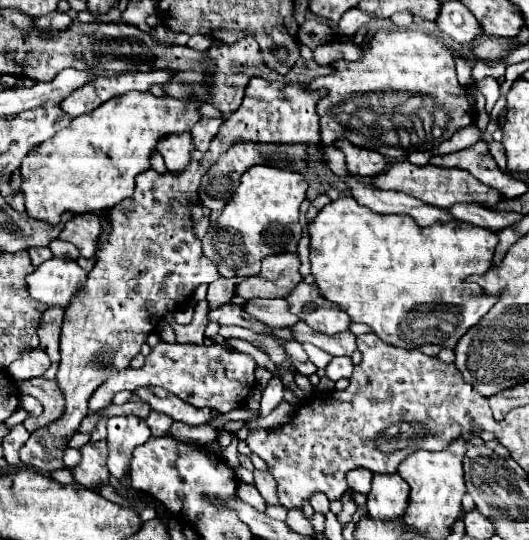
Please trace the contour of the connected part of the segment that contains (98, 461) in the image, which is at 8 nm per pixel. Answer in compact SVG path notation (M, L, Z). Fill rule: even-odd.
M89 441L81 447L81 463L71 469L73 479L87 487L97 489L101 483L109 483L109 469L105 467L107 459L107 443L105 441Z

